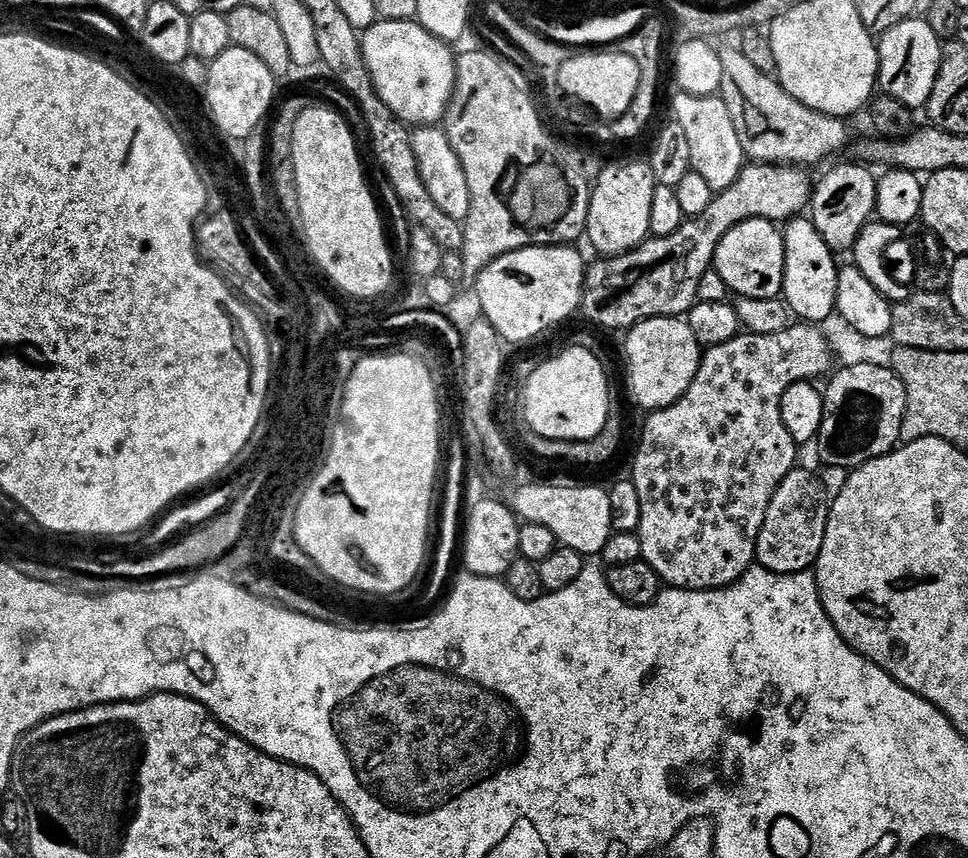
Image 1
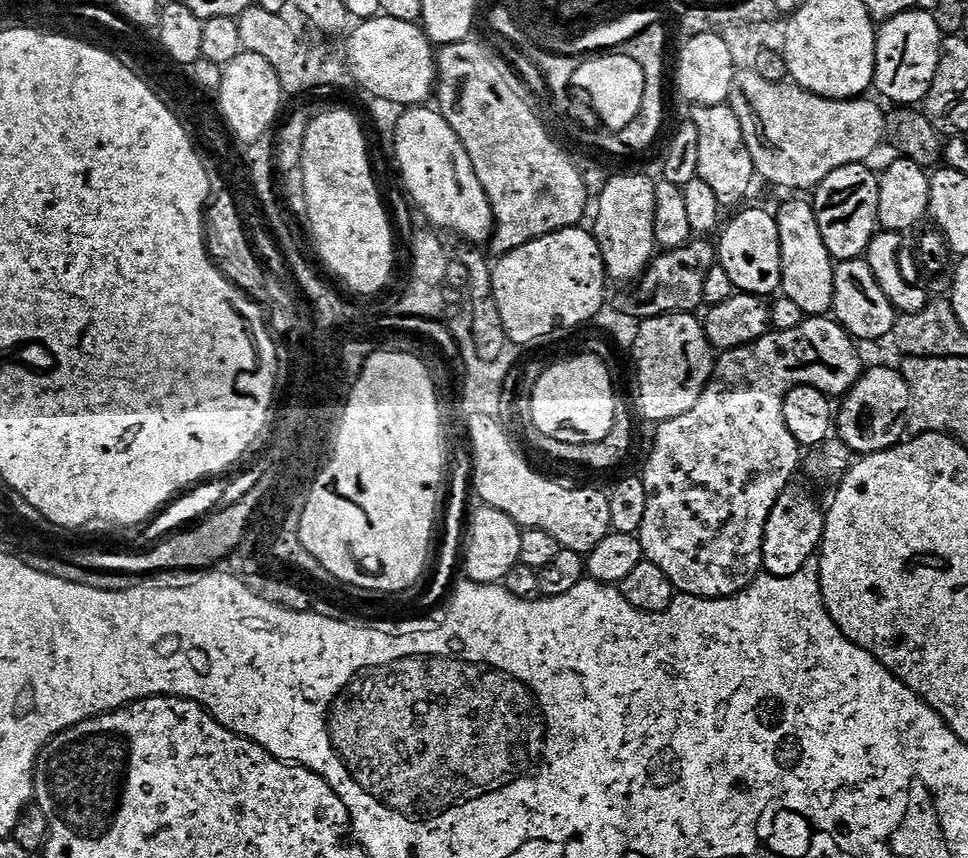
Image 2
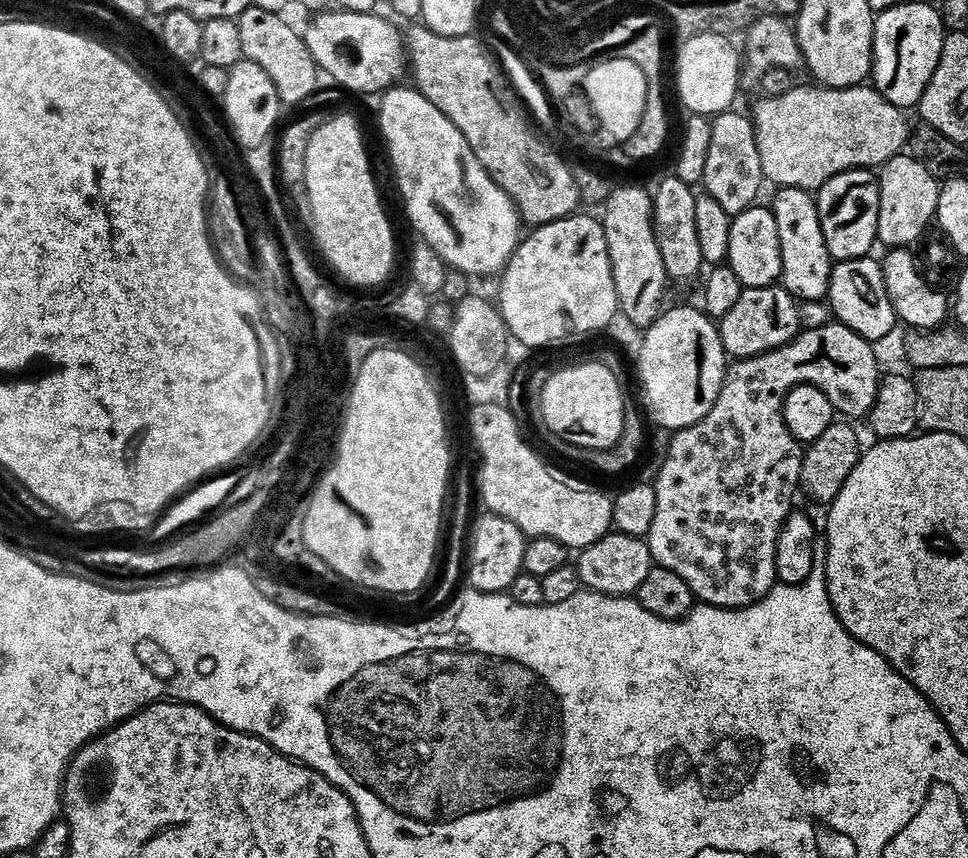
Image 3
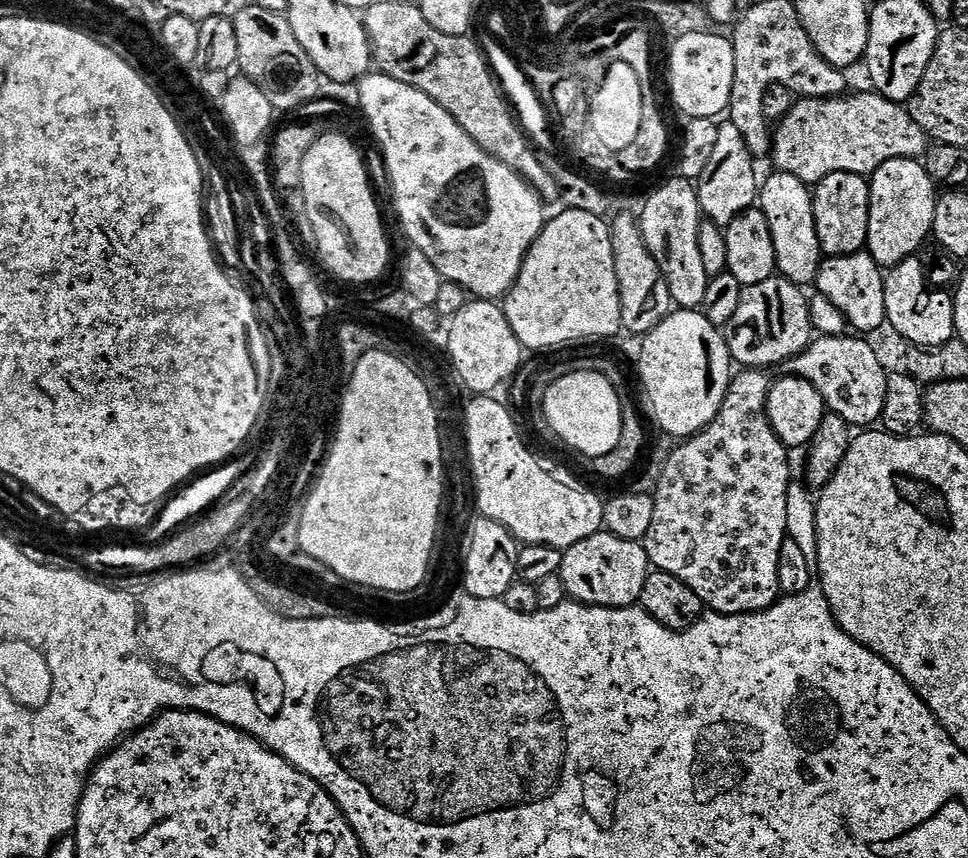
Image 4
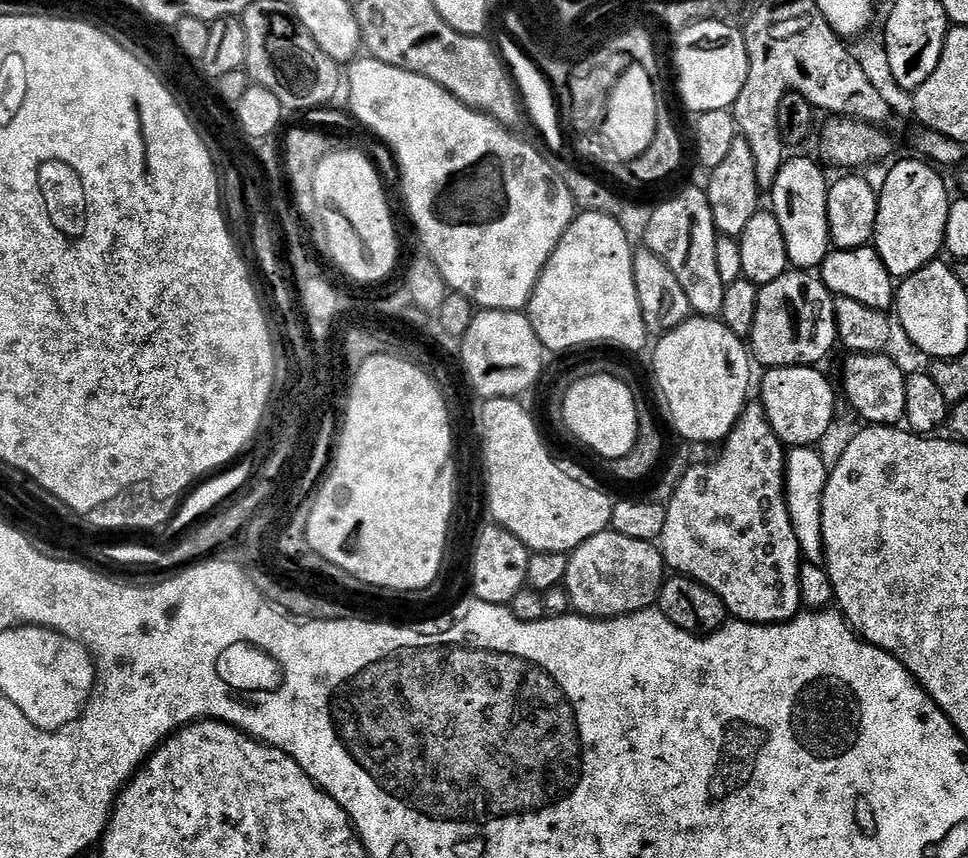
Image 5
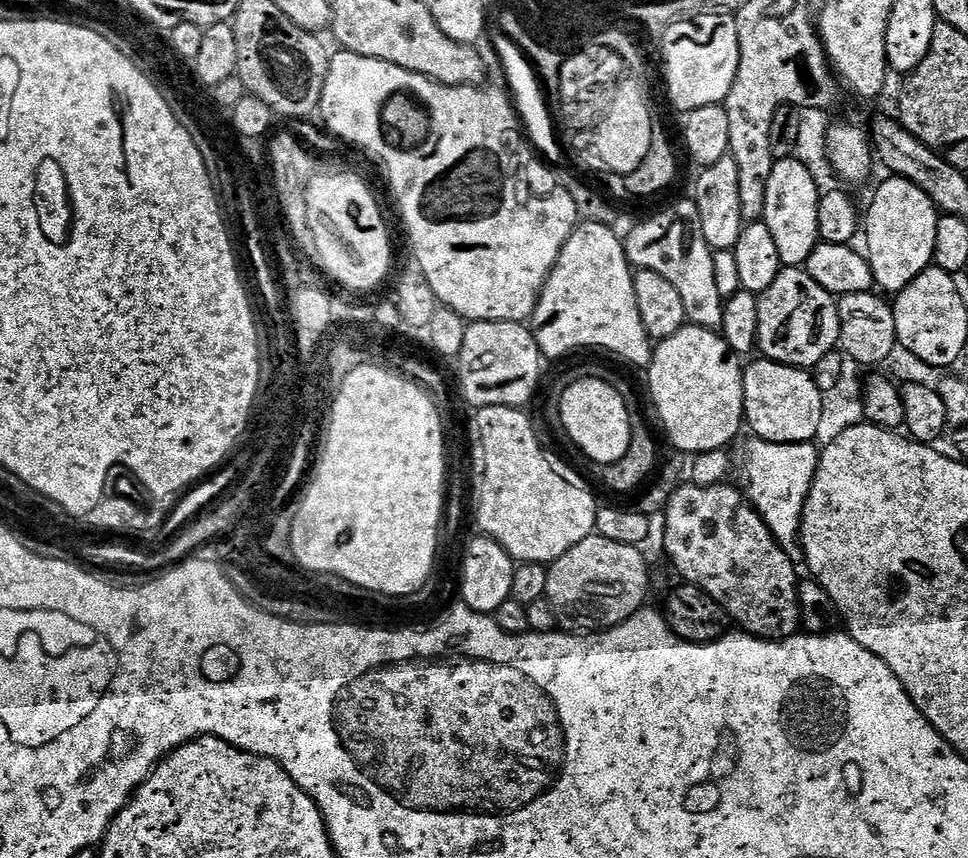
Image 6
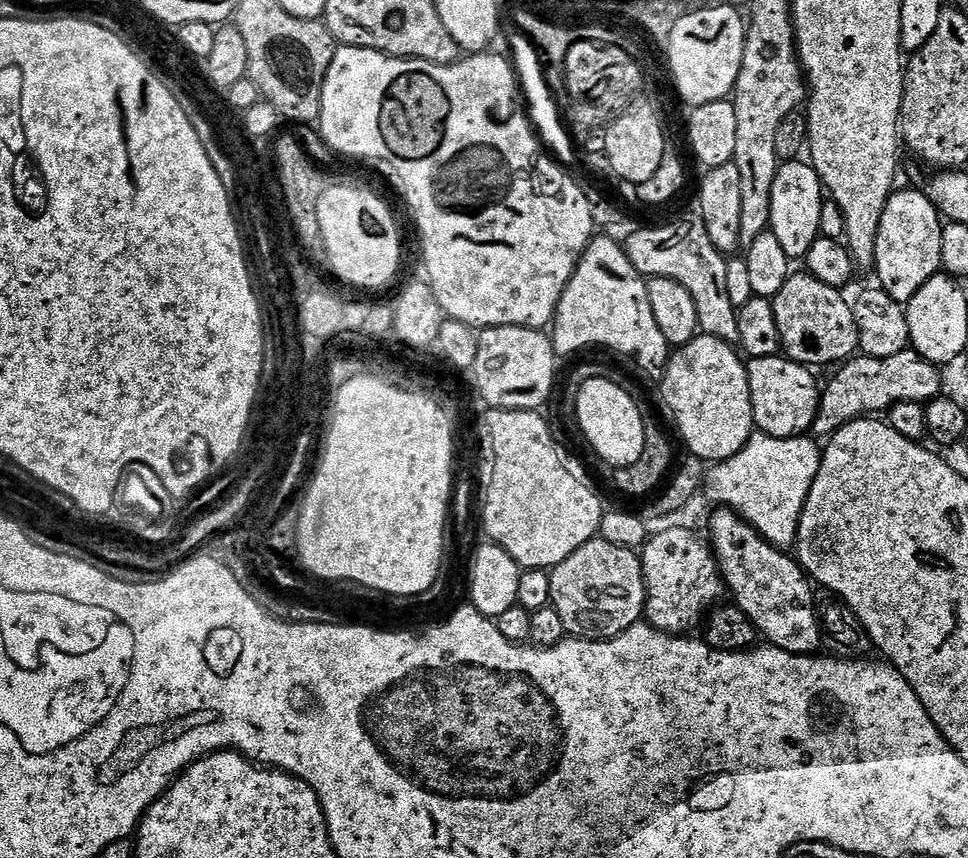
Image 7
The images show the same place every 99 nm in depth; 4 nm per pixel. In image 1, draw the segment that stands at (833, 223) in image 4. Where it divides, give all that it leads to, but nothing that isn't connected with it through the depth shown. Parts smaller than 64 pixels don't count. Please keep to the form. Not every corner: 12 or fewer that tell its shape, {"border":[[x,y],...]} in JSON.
{"border":[[860,162],[817,179],[812,225],[851,253],[876,211],[877,177]]}

